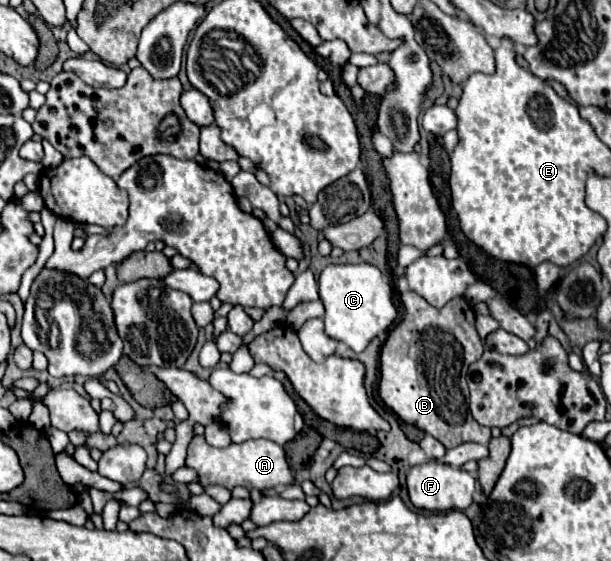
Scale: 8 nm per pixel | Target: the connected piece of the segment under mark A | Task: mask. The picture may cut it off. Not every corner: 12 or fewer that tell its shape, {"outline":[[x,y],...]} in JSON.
{"outline":[[194,435],[186,467],[202,487],[270,489],[294,475],[270,439],[226,449]]}

